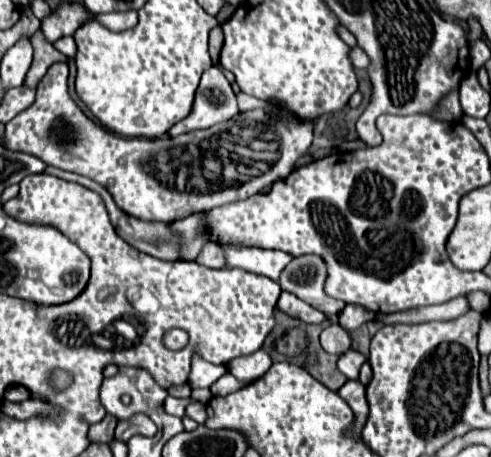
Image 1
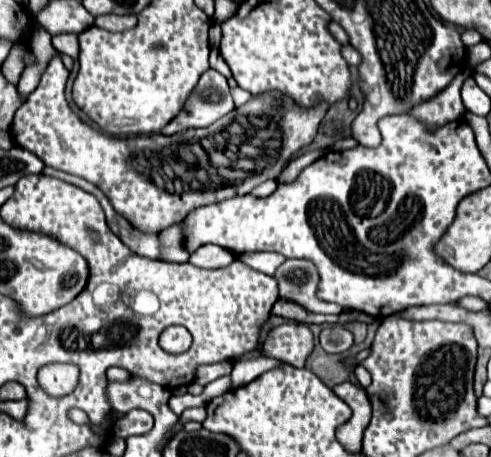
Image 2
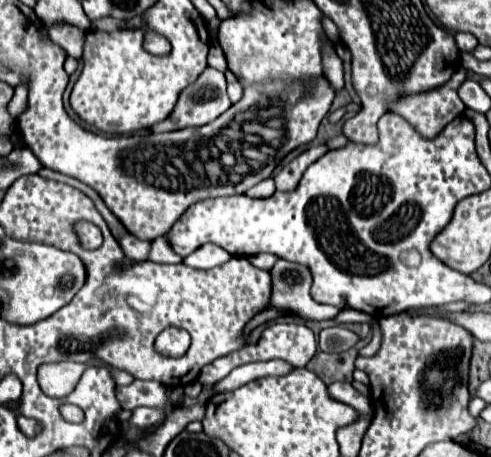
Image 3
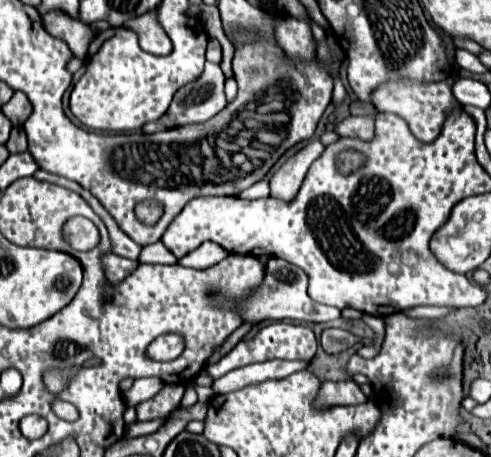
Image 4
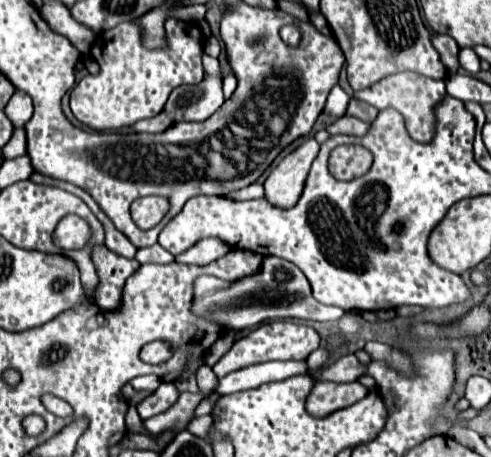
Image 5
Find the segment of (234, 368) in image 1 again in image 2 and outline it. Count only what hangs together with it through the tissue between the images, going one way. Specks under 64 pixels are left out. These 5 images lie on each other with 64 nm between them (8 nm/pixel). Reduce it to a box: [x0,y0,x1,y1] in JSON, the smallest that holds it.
[232,356,280,388]

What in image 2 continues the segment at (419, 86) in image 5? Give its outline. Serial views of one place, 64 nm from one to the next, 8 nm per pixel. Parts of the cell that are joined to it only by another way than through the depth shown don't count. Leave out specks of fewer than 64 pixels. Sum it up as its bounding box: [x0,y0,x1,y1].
[412,74,466,128]

